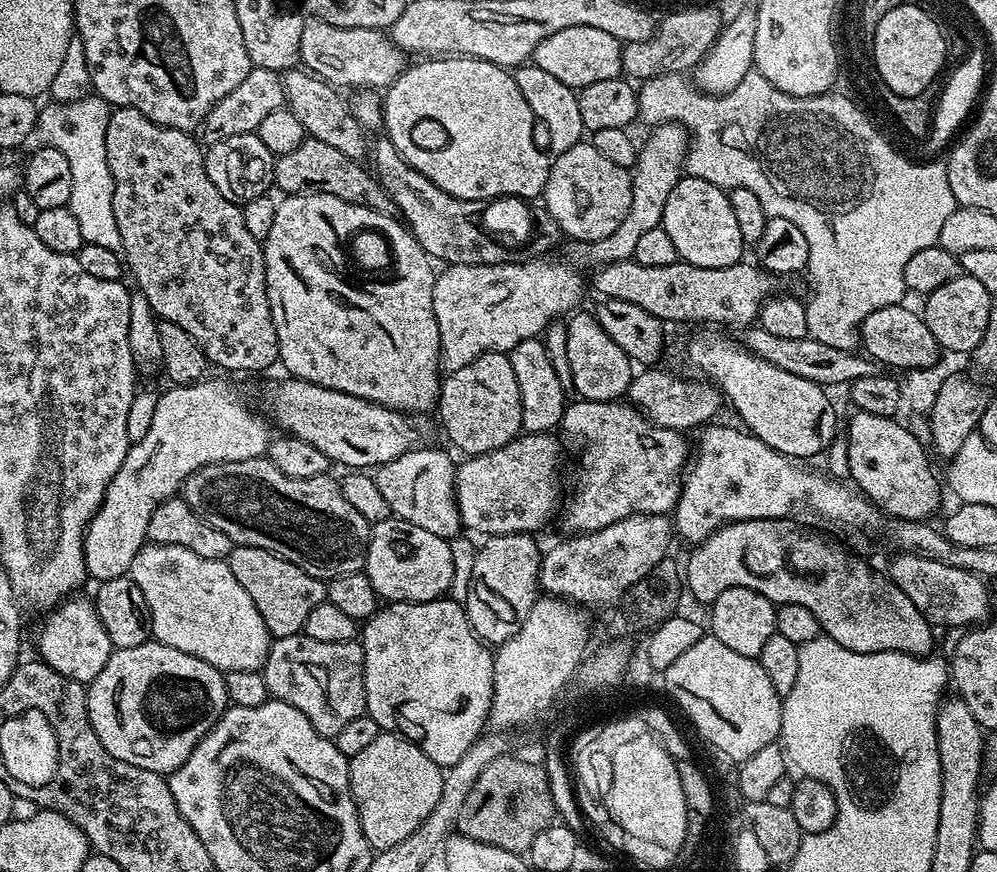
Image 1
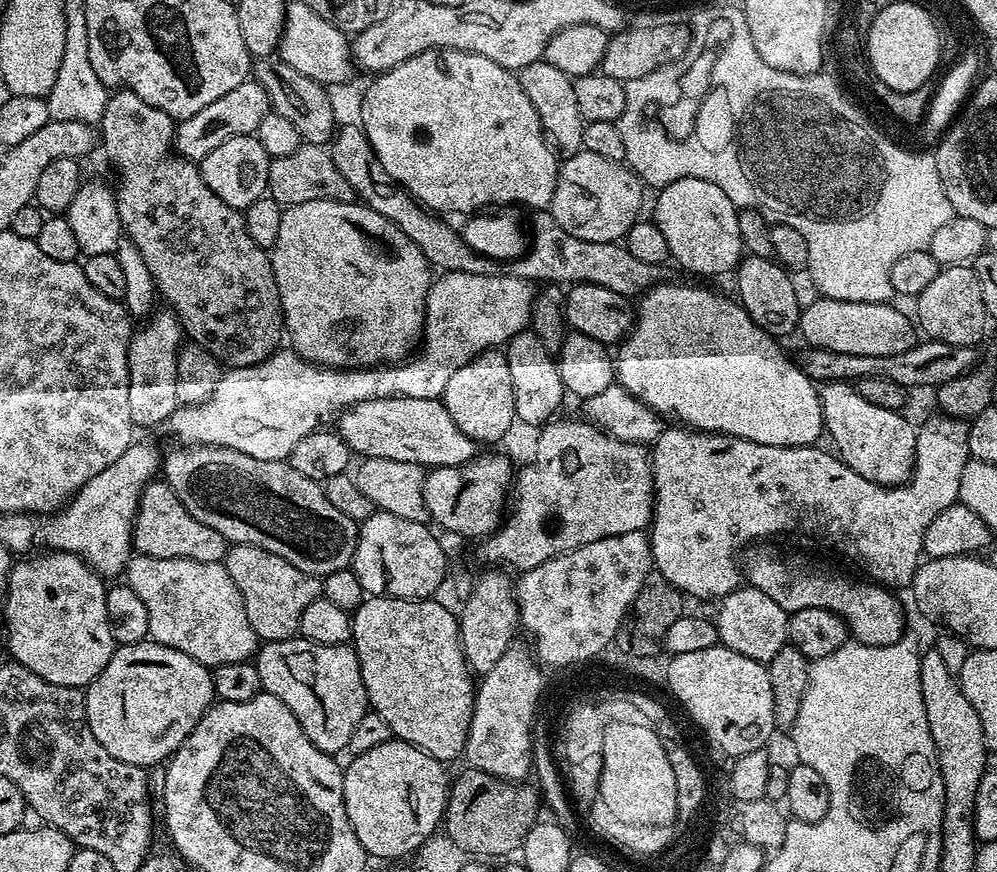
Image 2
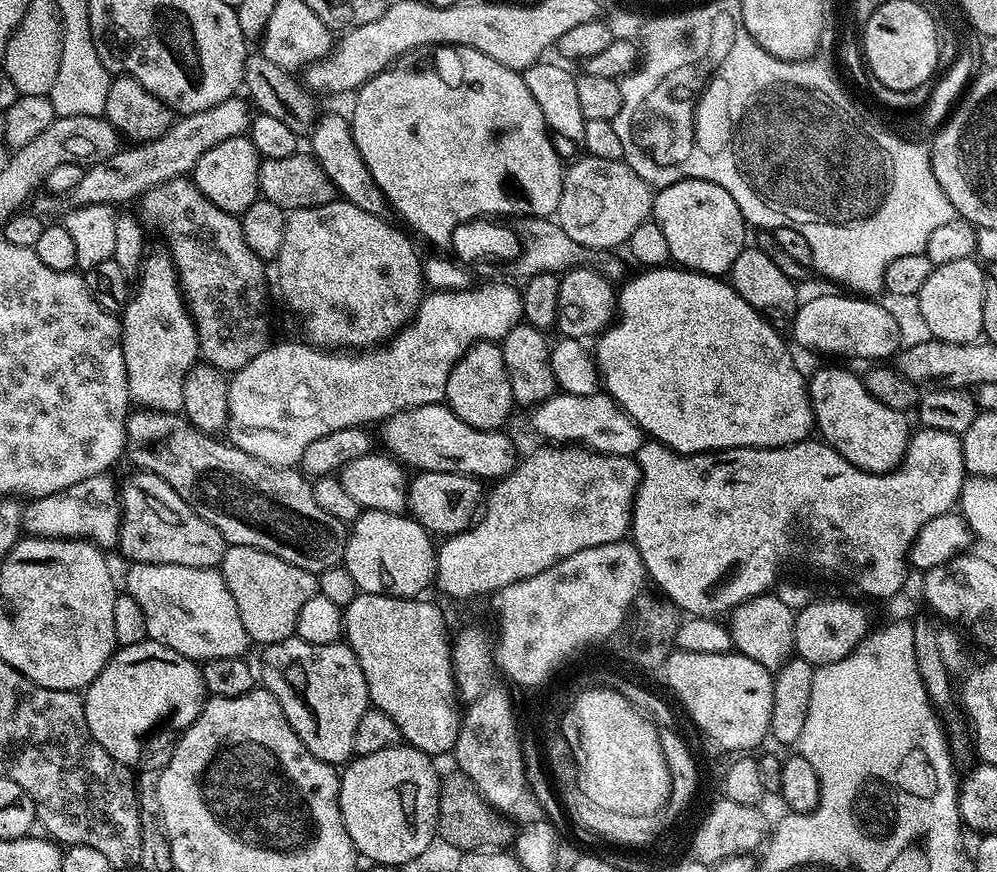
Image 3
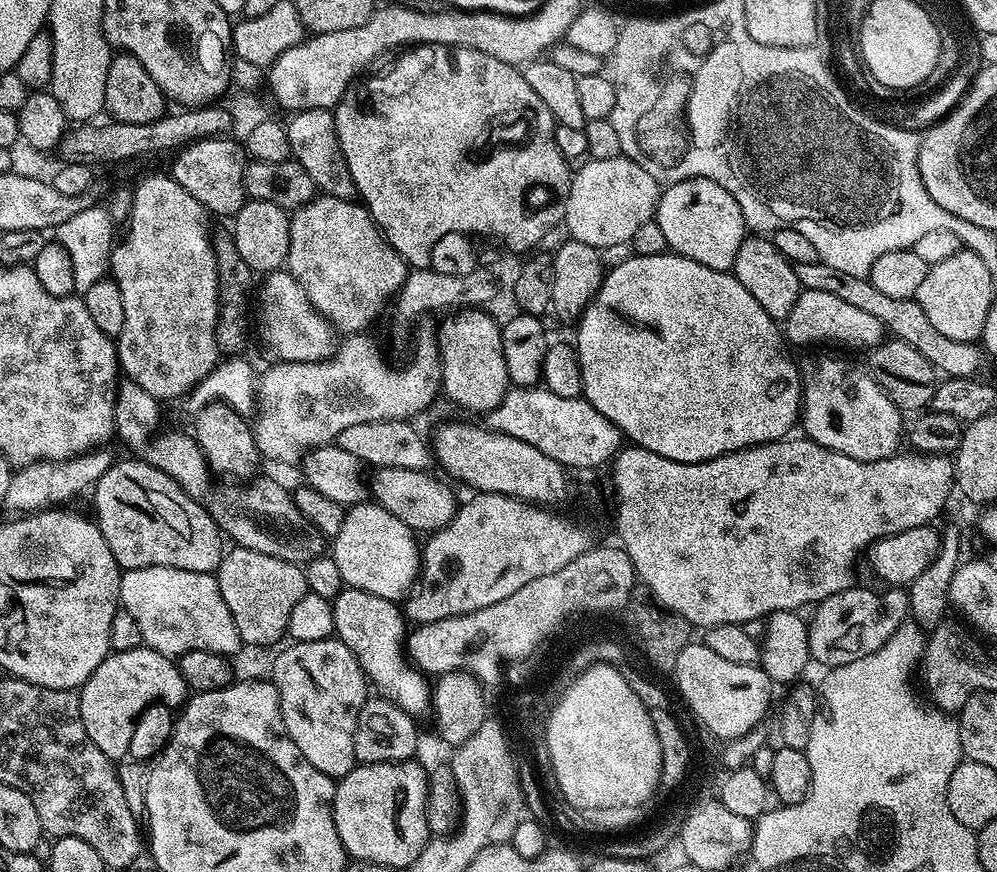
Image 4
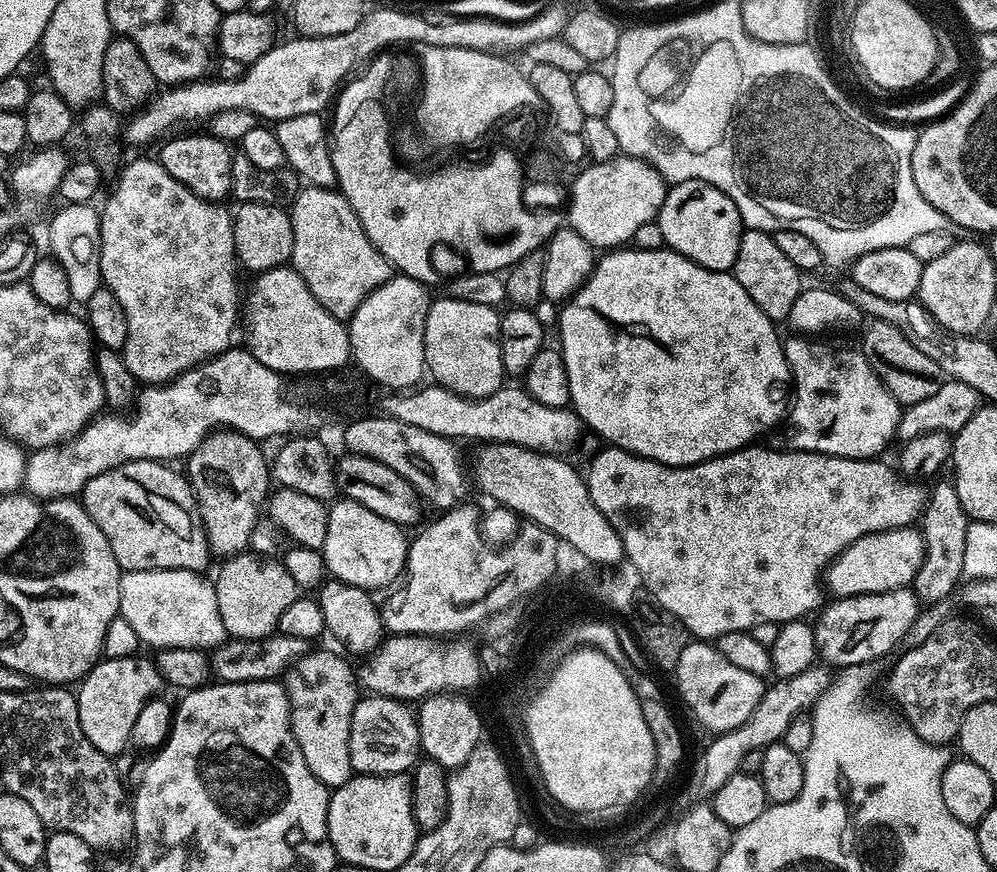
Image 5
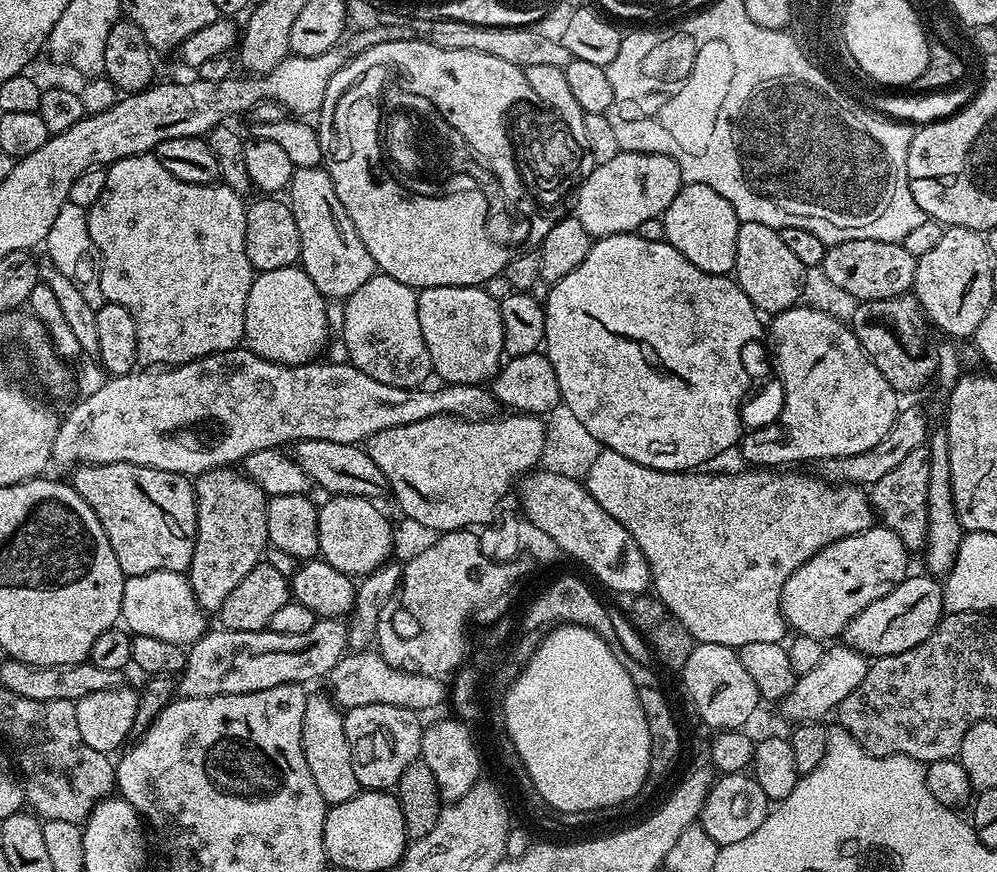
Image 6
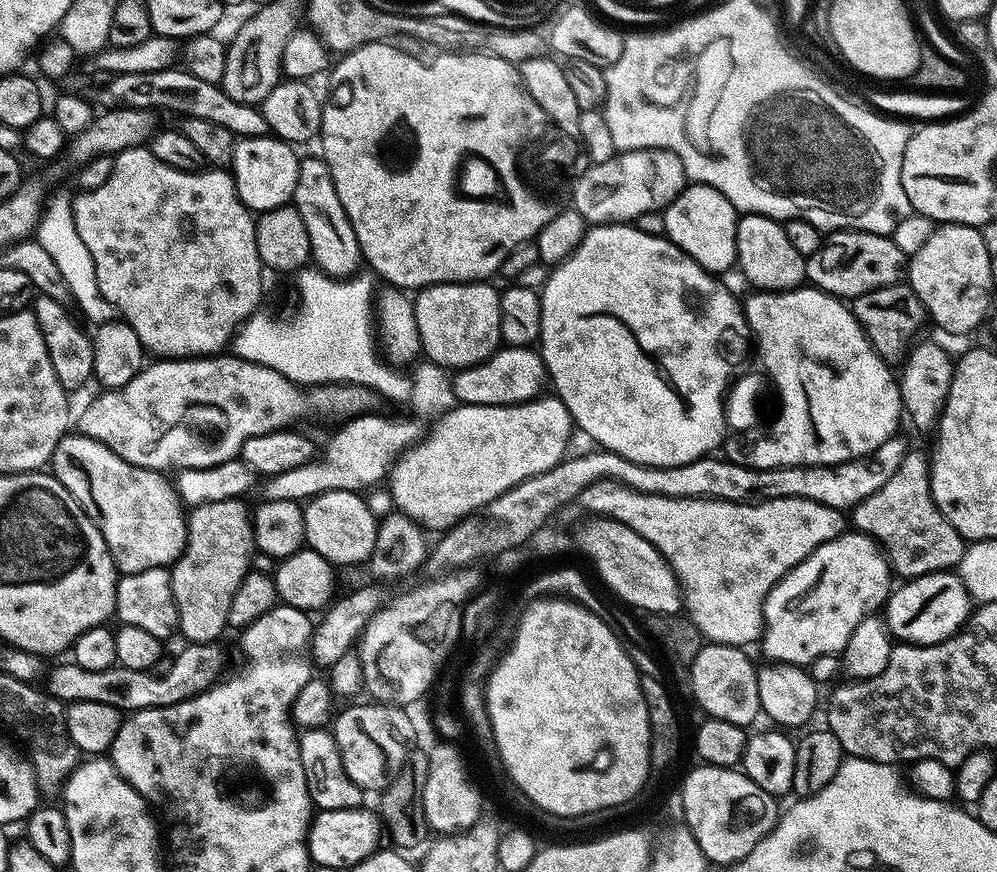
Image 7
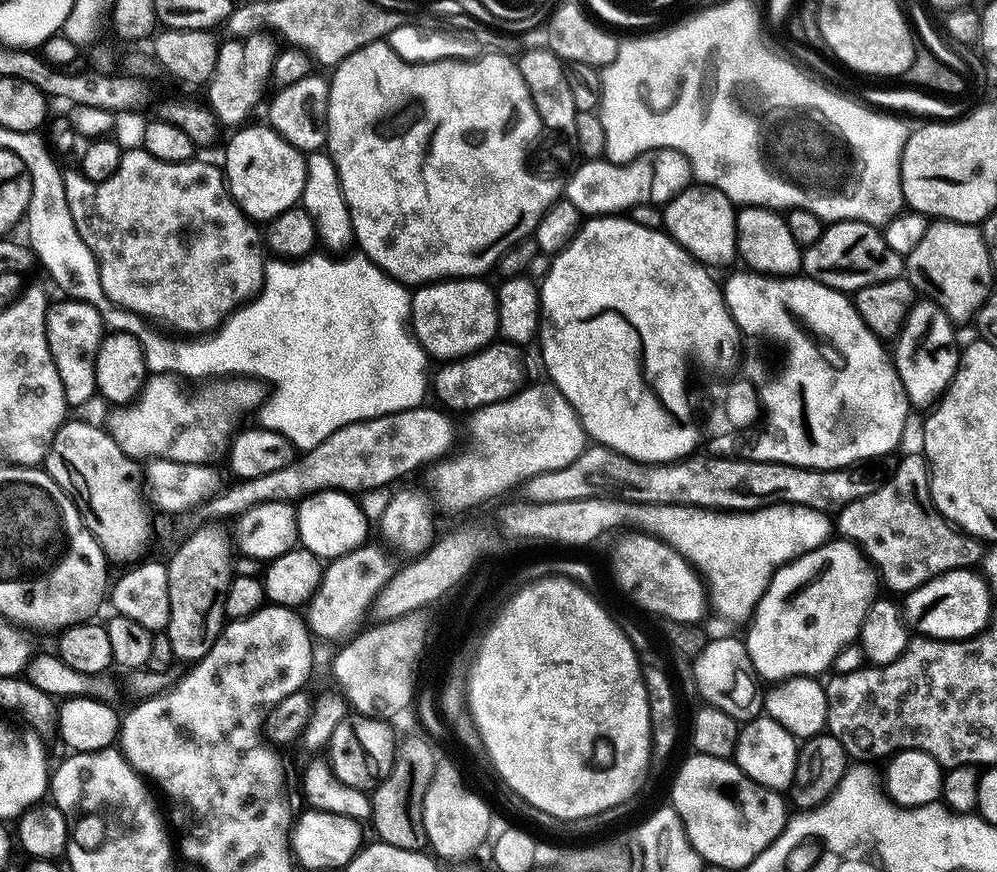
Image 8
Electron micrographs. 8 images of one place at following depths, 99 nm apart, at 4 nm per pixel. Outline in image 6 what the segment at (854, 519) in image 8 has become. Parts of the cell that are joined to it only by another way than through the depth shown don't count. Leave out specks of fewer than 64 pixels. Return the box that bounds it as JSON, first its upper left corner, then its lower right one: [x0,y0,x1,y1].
[870,446,930,554]

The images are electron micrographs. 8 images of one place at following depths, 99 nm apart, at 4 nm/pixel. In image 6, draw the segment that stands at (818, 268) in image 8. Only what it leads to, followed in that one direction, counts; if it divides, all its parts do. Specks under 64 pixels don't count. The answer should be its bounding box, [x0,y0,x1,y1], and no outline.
[822,240,917,301]

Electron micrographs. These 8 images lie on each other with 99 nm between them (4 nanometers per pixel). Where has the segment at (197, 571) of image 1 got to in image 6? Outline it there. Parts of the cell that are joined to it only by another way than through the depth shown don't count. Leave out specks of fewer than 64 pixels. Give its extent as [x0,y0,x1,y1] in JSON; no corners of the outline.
[120,572,206,646]

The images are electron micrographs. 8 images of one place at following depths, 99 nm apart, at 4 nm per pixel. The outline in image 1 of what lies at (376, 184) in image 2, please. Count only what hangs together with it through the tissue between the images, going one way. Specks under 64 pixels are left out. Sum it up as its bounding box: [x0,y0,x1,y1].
[370,137,496,264]

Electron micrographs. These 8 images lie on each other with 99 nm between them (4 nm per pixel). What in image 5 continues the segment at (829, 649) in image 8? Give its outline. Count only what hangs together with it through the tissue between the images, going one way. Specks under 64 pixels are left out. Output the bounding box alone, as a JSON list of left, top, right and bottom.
[826,527,924,598]

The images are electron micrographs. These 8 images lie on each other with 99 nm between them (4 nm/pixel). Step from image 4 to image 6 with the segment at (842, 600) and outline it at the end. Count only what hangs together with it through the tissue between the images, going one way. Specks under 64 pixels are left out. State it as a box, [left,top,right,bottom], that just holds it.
[843,574,946,658]

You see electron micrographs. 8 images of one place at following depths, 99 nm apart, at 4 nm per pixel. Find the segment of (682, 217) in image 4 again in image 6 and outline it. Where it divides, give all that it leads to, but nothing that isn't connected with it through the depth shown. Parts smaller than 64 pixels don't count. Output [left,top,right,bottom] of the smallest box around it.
[662,184,742,276]

